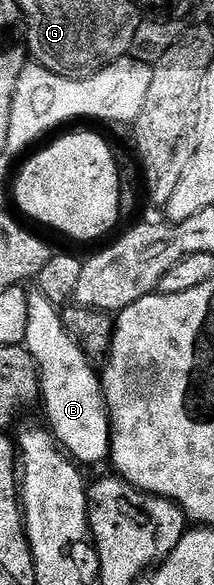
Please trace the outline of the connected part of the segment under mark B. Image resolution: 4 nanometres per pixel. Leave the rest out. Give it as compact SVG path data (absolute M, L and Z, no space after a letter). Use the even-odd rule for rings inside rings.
M38 290L28 292L28 305L30 306L30 322L27 323L24 344L28 354L36 364L36 372L40 375L40 400L44 412L48 415L47 427L56 438L56 443L77 465L100 464L109 459L112 450L112 424L108 421L108 409L104 407L104 389L101 377L94 369L93 361L88 359L78 342L66 330L63 315L58 311L57 305L46 298Z

